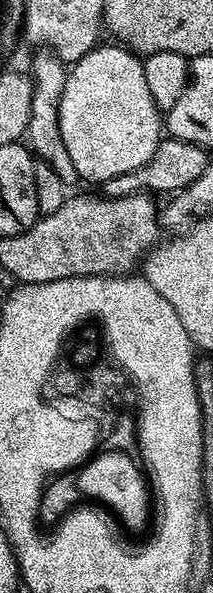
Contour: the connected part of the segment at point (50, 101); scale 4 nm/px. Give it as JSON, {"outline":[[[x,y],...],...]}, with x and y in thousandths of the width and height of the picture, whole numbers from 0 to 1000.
{"outline":[[[178,84],[160,103],[131,113],[131,126],[160,137],[150,152],[150,185],[131,192],[131,212],[113,231],[117,241],[192,275],[244,280],[263,295],[315,310],[347,314],[376,298],[357,280],[338,280],[338,266],[319,260],[319,246],[300,246],[300,226],[282,226],[282,165],[300,159],[315,110],[282,96],[230,84]]]}

